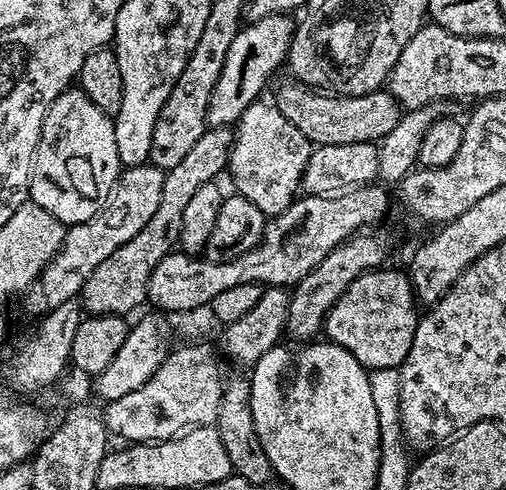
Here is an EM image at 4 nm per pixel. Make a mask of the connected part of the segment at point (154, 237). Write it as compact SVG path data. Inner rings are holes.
M229 127L211 128L188 150L177 166L165 169L164 190L160 190L160 206L156 206L156 214L148 218L148 226L136 234L120 250L116 250L109 258L104 258L88 282L84 282L80 293L80 303L91 316L120 316L125 317L126 312L138 308L147 303L146 291L152 270L162 259L175 251L181 238L181 215L187 203L191 201L192 194L199 190L200 186L210 181L217 181L218 175L225 173L230 158L230 146L234 143L234 134Z

